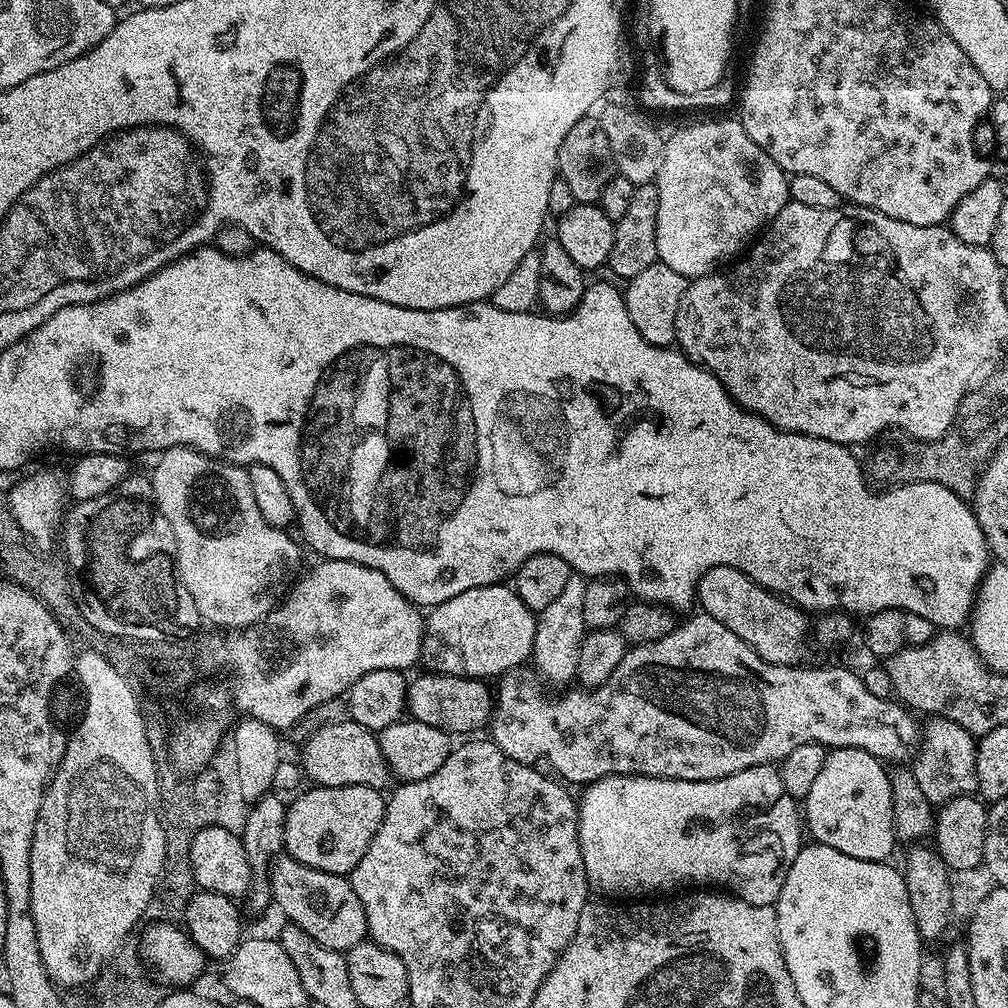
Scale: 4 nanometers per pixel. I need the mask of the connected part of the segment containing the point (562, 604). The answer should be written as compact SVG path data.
M574 574L566 582L566 586L558 593L558 598L546 606L536 618L536 633L532 647L531 663L536 663L535 671L541 681L549 680L552 684L568 684L576 680L580 647L586 635L582 618L582 598L586 595L588 580Z

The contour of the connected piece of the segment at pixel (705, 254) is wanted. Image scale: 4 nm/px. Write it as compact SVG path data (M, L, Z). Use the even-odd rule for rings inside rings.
M736 118L708 120L705 124L680 128L663 143L661 168L654 181L658 190L656 259L670 266L670 270L678 270L678 274L686 278L708 276L739 257L757 239L761 229L771 225L778 210L789 203L789 177L774 162L774 158L770 158L770 154L766 154L766 150L762 150L750 134L746 134Z

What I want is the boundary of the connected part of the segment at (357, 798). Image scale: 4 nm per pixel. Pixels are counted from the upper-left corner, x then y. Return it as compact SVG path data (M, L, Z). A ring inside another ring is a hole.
M312 786L309 789L287 805L283 851L300 864L335 876L348 876L362 862L362 854L366 854L374 834L382 826L385 793L370 786Z

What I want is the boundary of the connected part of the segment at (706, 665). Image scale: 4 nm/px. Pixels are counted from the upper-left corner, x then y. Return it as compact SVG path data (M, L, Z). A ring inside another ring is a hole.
M707 614L699 615L690 617L685 624L684 621L677 623L674 631L666 634L666 638L658 638L649 644L635 645L631 650L625 652L622 662L616 667L614 674L610 674L610 678L606 678L606 682L602 686L591 690L575 690L576 692L568 692L565 696L556 696L553 700L544 700L544 692L540 689L542 687L541 681L531 671L529 671L530 673L524 672L528 670L505 672L503 676L499 677L497 684L500 685L495 685L494 688L494 707L490 721L492 743L496 744L498 750L502 750L502 754L506 754L514 762L536 766L541 763L539 760L545 756L549 766L553 768L551 771L561 781L567 782L569 785L580 784L579 786L590 785L596 780L601 780L604 776L653 776L663 780L722 779L735 772L746 770L750 766L775 765L777 762L784 761L794 750L798 750L798 746L806 746L807 744L823 744L828 750L833 748L866 750L881 762L889 762L888 760L904 762L917 751L922 729L919 723L916 725L915 718L917 719L917 717L895 699L874 698L874 694L870 694L870 690L866 690L863 675L856 673L855 676L848 668L800 668L801 666L791 664L771 664L761 658L753 648L746 646L746 642L742 642L742 638L738 638L738 634L734 634L734 630L726 630L726 626L722 626L722 622L718 622L718 618Z

